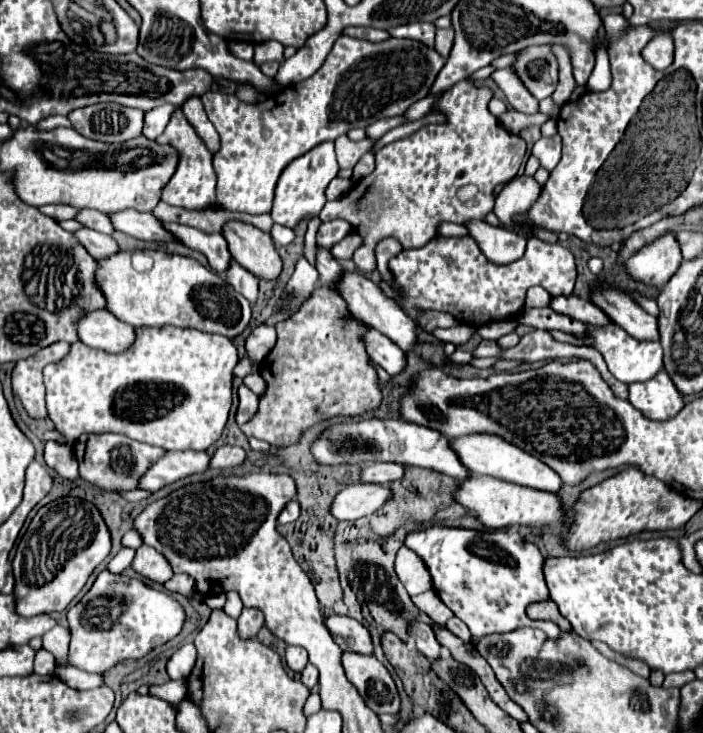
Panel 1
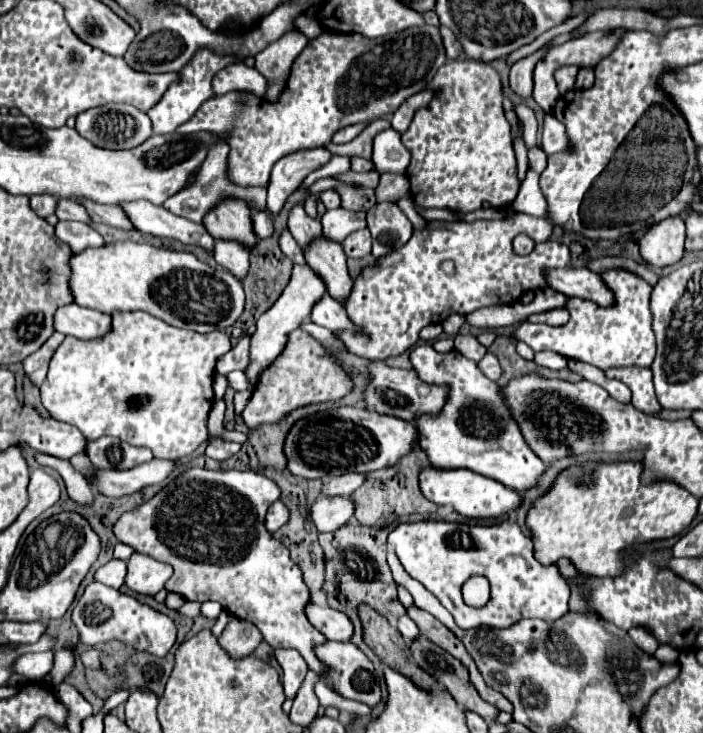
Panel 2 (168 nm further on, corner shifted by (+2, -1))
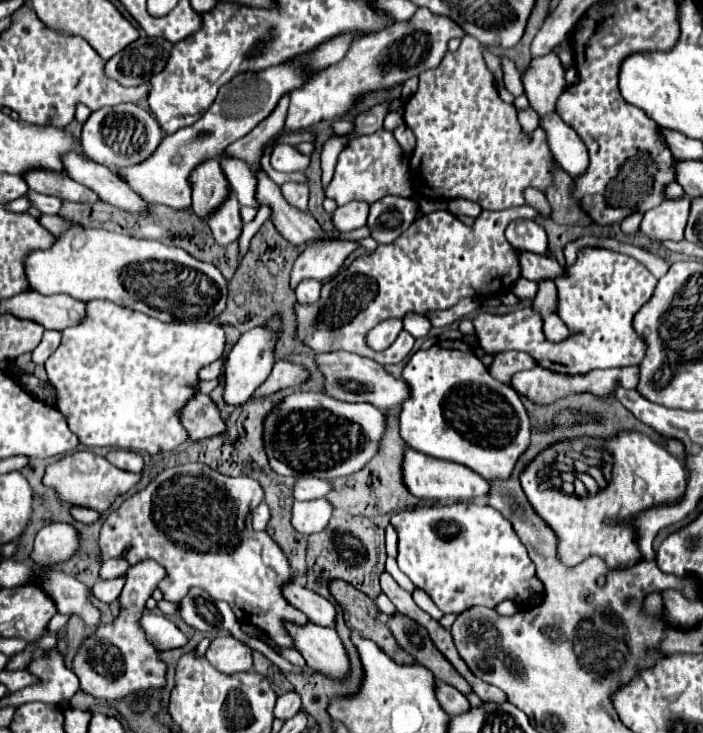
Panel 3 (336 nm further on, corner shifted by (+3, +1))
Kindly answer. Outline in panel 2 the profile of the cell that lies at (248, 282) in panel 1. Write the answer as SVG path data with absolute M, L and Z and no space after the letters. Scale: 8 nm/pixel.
M214 240L216 262L232 274L238 274L238 278L244 278L244 274L248 272L248 254L248 246L238 240Z

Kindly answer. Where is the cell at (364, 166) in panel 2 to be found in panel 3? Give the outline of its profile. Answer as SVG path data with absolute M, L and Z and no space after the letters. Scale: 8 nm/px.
M377 130L371 136L357 136L353 138L343 152L339 154L335 174L331 184L325 188L325 196L333 198L337 206L343 206L351 200L363 200L373 204L375 200L395 194L395 196L411 196L413 186L409 180L409 168L401 164L401 148L393 138L393 132Z

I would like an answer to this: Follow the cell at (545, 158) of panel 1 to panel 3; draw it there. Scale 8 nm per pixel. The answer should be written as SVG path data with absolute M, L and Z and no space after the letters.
M555 112L541 116L539 124L545 130L549 148L555 160L561 164L561 168L573 176L583 174L589 164L589 154L579 134L573 128L569 128Z

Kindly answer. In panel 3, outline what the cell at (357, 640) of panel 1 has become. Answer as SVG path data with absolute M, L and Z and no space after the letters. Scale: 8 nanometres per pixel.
M291 580L291 582L285 584L283 594L313 624L327 626L327 628L335 628L335 616L337 616L335 606L329 600L325 600L323 596L319 596L317 592L311 592L309 588L305 588L305 586L297 584L295 580Z

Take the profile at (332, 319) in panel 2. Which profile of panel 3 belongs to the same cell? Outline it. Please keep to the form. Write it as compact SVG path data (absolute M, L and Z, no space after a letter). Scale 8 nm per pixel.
M303 280L297 286L295 294L297 294L297 302L299 304L315 304L319 300L319 296L321 296L321 282L317 282L317 280Z

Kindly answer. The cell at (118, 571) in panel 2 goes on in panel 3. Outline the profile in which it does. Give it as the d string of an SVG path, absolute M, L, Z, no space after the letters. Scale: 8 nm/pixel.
M125 576L111 578L111 580L99 580L99 582L93 584L93 594L95 594L97 600L111 604L121 594L123 584L125 584Z

